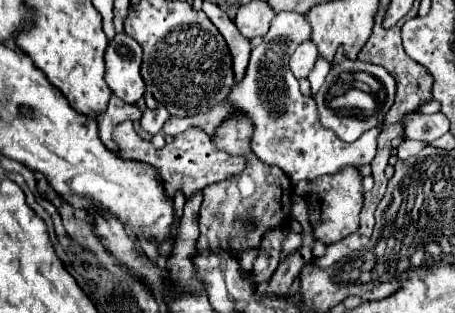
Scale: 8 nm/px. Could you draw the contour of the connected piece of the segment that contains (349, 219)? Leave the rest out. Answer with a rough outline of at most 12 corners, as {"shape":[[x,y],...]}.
{"shape":[[356,167],[300,181],[316,239],[330,245],[358,229]]}

